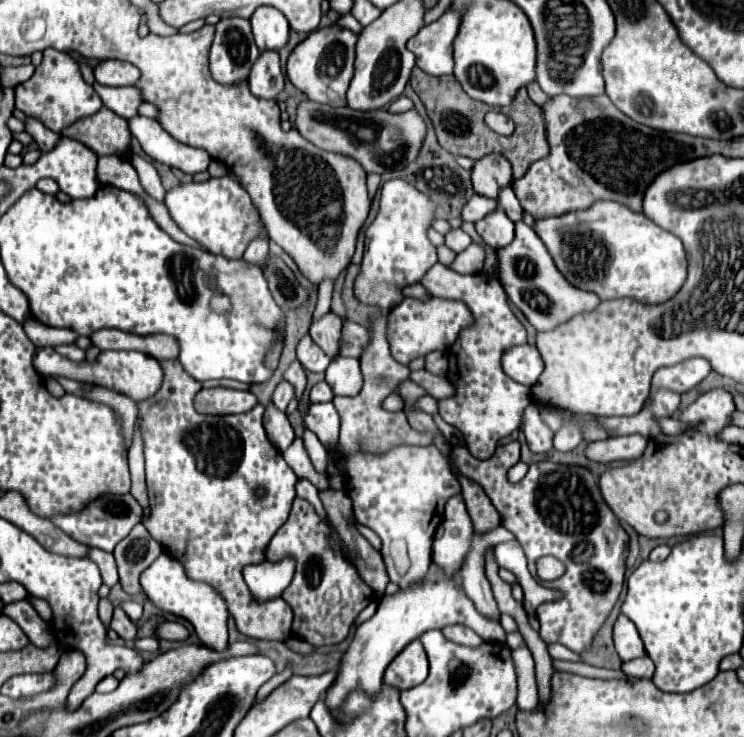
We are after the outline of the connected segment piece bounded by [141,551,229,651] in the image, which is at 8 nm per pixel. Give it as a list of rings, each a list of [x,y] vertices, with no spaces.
[[[163,551],[159,559],[155,559],[155,563],[141,573],[141,587],[155,607],[187,619],[195,627],[197,637],[201,639],[203,645],[217,651],[223,651],[227,647],[229,609],[227,609],[225,597],[219,591],[215,591],[215,587],[187,577],[187,573],[183,571],[183,565],[175,561],[175,557]]]

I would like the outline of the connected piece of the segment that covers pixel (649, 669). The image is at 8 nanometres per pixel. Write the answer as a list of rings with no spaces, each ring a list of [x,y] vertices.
[[[645,655],[645,657],[639,657],[639,659],[631,659],[629,663],[623,663],[623,671],[631,677],[651,679],[653,673],[655,673],[655,663],[651,661],[649,655]]]

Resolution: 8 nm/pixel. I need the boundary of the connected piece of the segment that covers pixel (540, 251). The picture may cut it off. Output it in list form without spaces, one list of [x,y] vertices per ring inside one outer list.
[[[523,221],[515,223],[515,239],[507,247],[496,250],[496,253],[499,259],[499,281],[505,293],[525,313],[537,331],[551,331],[561,323],[567,323],[571,317],[599,307],[601,299],[595,293],[577,289],[567,279],[563,279],[563,273],[555,269],[555,261],[547,253],[547,247],[539,235]]]

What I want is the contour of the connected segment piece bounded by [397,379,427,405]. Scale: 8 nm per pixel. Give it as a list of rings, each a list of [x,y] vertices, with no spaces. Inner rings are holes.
[[[405,379],[399,387],[397,387],[397,393],[403,397],[403,401],[405,401],[405,405],[411,405],[413,401],[417,401],[421,395],[425,395],[427,391],[421,387],[421,385],[417,385],[411,381],[411,379]]]

